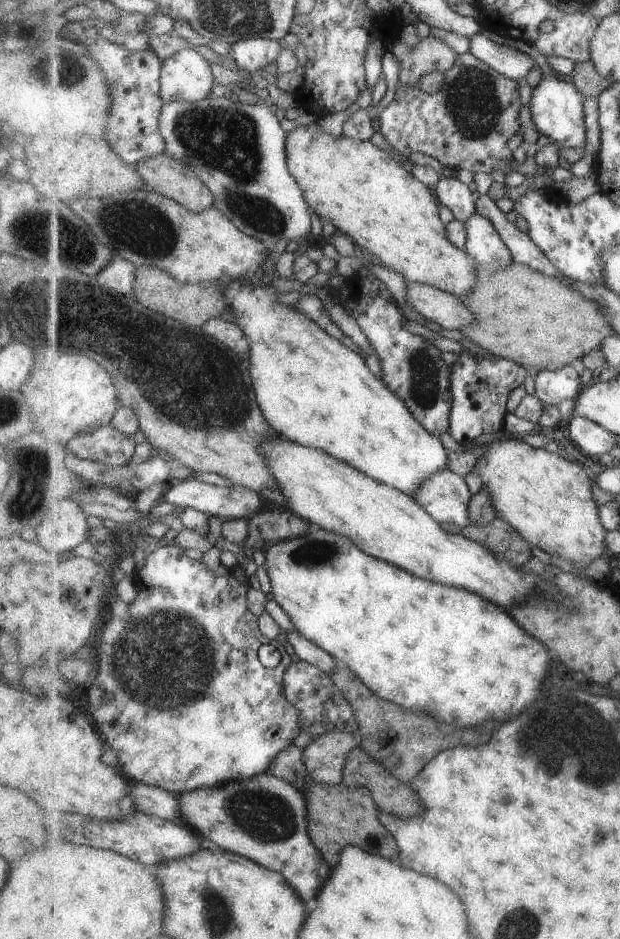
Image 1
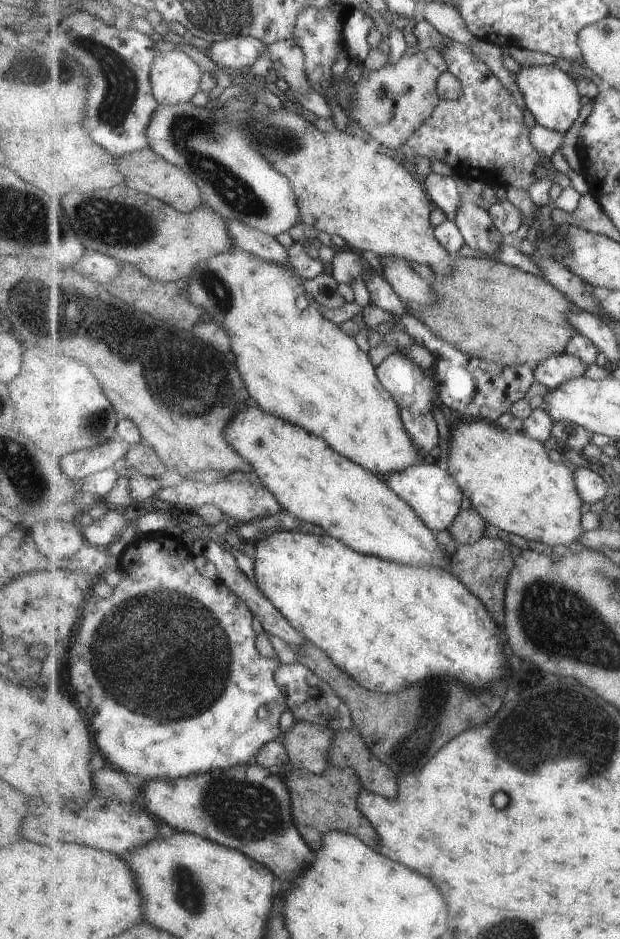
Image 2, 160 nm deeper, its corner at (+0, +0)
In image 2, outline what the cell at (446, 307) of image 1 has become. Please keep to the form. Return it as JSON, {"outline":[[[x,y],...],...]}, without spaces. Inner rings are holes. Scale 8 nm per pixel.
{"outline":[[[381,255],[383,275],[393,285],[395,292],[403,302],[419,305],[430,305],[436,300],[435,292],[431,286],[431,279],[419,276],[413,268],[411,261],[395,255]]]}

